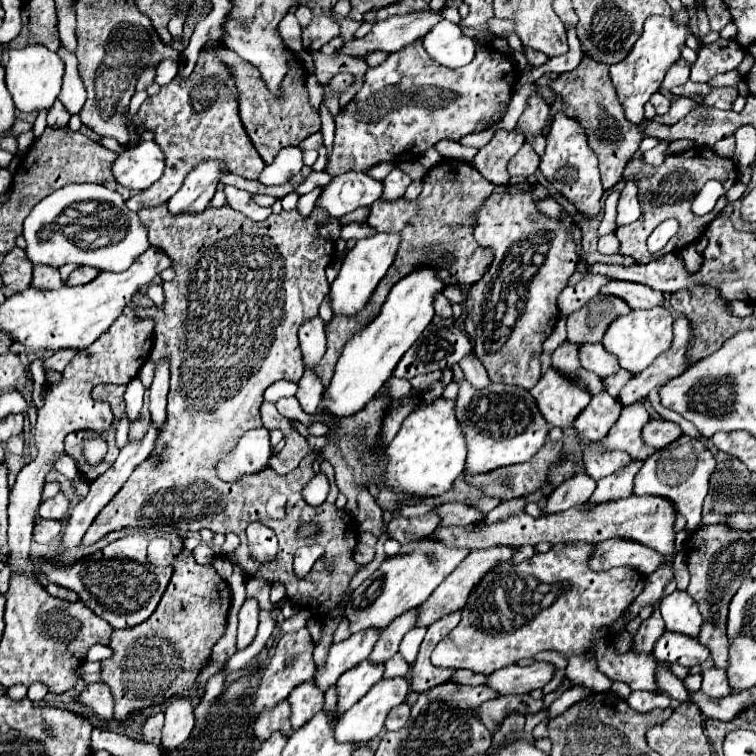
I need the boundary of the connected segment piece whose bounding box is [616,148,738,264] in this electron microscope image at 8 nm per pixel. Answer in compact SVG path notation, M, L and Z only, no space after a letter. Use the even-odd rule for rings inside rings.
M692 148L688 152L682 152L682 154L674 154L674 156L666 156L664 162L660 166L648 166L648 168L642 168L638 170L634 160L630 160L630 164L626 166L624 170L624 176L626 180L632 180L632 178L640 178L638 180L638 200L640 200L640 206L642 206L642 216L630 224L630 226L622 226L616 230L616 238L620 240L620 256L630 256L634 258L638 264L648 264L668 252L674 252L674 250L682 250L690 244L694 244L706 230L706 226L722 212L722 208L728 204L726 196L722 196L716 204L716 208L706 214L706 216L694 216L690 206L692 206L692 198L698 194L698 190L704 186L706 180L714 178L718 182L722 182L724 190L728 190L736 180L738 180L738 170L736 170L736 164L728 158L720 158L720 156L714 156L714 152L710 148ZM668 218L676 218L680 222L680 230L674 234L674 238L666 244L666 250L660 250L656 254L650 254L648 248L646 248L646 240L648 236L652 234L652 230L662 224L664 220Z

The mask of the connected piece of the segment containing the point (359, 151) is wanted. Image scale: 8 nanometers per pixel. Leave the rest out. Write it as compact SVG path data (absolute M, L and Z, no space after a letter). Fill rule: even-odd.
M418 38L414 44L408 44L406 48L390 54L378 68L368 68L364 76L364 86L358 90L358 94L350 100L350 104L338 112L334 118L336 122L336 136L332 154L328 156L326 172L330 176L338 176L342 172L368 172L372 166L380 162L406 162L416 160L418 154L432 148L436 142L448 138L448 140L460 140L466 134L480 132L492 114L506 112L506 104L510 104L512 98L512 86L518 72L508 62L504 54L500 54L492 46L478 44L476 58L458 70L442 68L440 64L434 64L434 60L428 56L428 52L422 48L422 38Z

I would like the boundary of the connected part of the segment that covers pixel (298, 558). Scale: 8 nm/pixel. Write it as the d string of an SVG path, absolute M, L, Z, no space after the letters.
M308 544L308 546L298 548L296 556L294 556L294 566L298 566L296 576L304 578L312 570L314 562L322 558L322 556L324 556L324 546L320 544Z

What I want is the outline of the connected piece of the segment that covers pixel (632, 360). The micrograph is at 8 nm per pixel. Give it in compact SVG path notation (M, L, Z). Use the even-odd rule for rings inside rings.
M666 306L648 308L648 310L632 310L626 316L618 316L614 324L606 330L606 336L602 338L602 346L618 358L618 366L628 372L642 372L648 364L654 362L654 358L670 348L672 342L672 314Z

